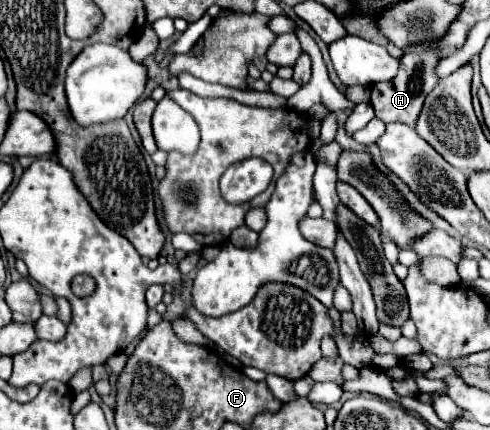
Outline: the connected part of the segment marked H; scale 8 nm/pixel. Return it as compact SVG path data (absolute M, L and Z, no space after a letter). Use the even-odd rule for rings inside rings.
M413 46L407 48L401 56L401 70L399 74L389 82L379 82L371 86L371 106L375 110L375 116L383 122L405 122L409 126L415 126L417 114L421 112L425 96L435 88L437 76L433 74L439 56L437 46Z

